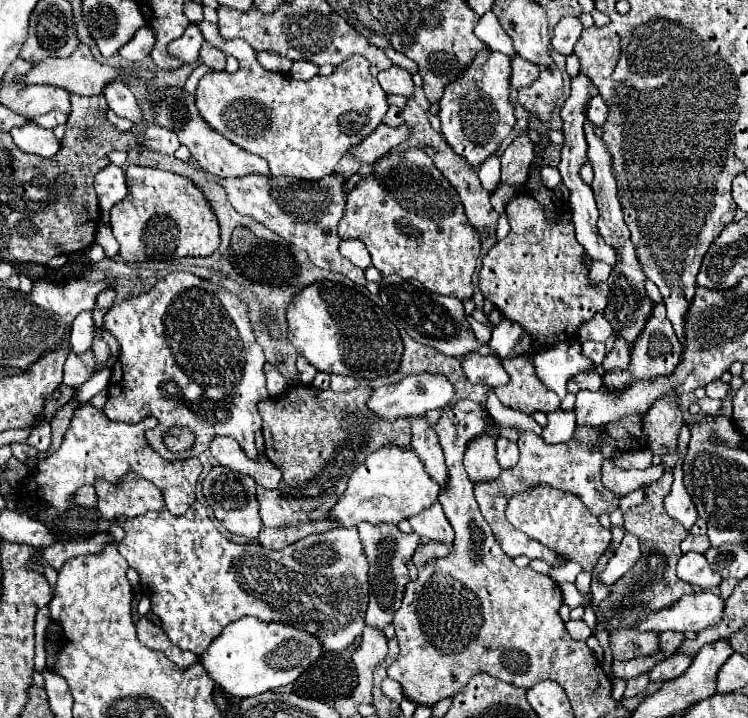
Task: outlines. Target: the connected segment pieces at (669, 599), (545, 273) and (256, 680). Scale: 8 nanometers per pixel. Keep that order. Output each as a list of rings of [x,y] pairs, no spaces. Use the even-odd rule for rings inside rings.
[[[666,470],[656,482],[644,488],[642,504],[632,506],[628,512],[624,512],[624,528],[626,532],[638,536],[642,556],[638,564],[634,564],[634,568],[626,572],[626,576],[622,576],[622,580],[614,582],[608,588],[610,594],[598,604],[594,632],[610,634],[616,632],[618,628],[634,628],[634,624],[638,620],[646,620],[650,612],[668,608],[682,596],[694,592],[694,588],[688,582],[676,576],[676,562],[682,556],[680,542],[688,536],[688,530],[682,530],[682,526],[674,518],[670,518],[664,510],[664,496],[670,492],[670,486],[672,486],[672,472]]]
[[[518,194],[506,204],[506,214],[510,234],[482,258],[480,290],[506,318],[524,326],[536,344],[564,342],[576,334],[582,322],[606,308],[608,284],[590,284],[586,266],[590,258],[574,236],[570,212],[562,212],[554,222],[548,222],[534,196]]]
[[[254,616],[240,618],[224,628],[200,656],[200,664],[214,678],[216,686],[230,698],[248,698],[294,682],[318,656],[322,644],[316,636],[290,624],[264,624]]]

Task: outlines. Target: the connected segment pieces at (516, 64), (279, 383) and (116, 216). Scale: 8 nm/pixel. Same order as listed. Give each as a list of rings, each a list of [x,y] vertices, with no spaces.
[[[518,54],[512,58],[512,88],[530,86],[538,78],[538,66],[534,62],[522,60]]]
[[[266,362],[264,366],[264,372],[266,372],[266,380],[268,380],[268,392],[270,396],[280,396],[286,386],[288,386],[288,380],[284,376],[280,376],[280,372],[276,372],[276,368],[272,364]]]
[[[128,166],[126,186],[126,198],[110,210],[110,228],[126,262],[208,256],[218,248],[220,230],[216,216],[188,178],[164,170]]]

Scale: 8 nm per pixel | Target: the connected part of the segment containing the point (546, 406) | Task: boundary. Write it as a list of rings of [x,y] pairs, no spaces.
[[[520,354],[502,362],[504,370],[510,374],[510,384],[496,388],[500,402],[512,410],[534,414],[534,412],[554,412],[560,406],[556,392],[550,392],[536,376],[528,354]]]

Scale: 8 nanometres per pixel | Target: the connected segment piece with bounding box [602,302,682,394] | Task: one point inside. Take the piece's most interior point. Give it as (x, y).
(656, 353)

